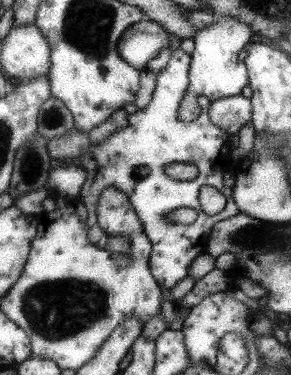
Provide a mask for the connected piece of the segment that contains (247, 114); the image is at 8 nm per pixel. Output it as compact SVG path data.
M236 95L210 103L210 115L215 124L233 135L253 120L252 98Z

